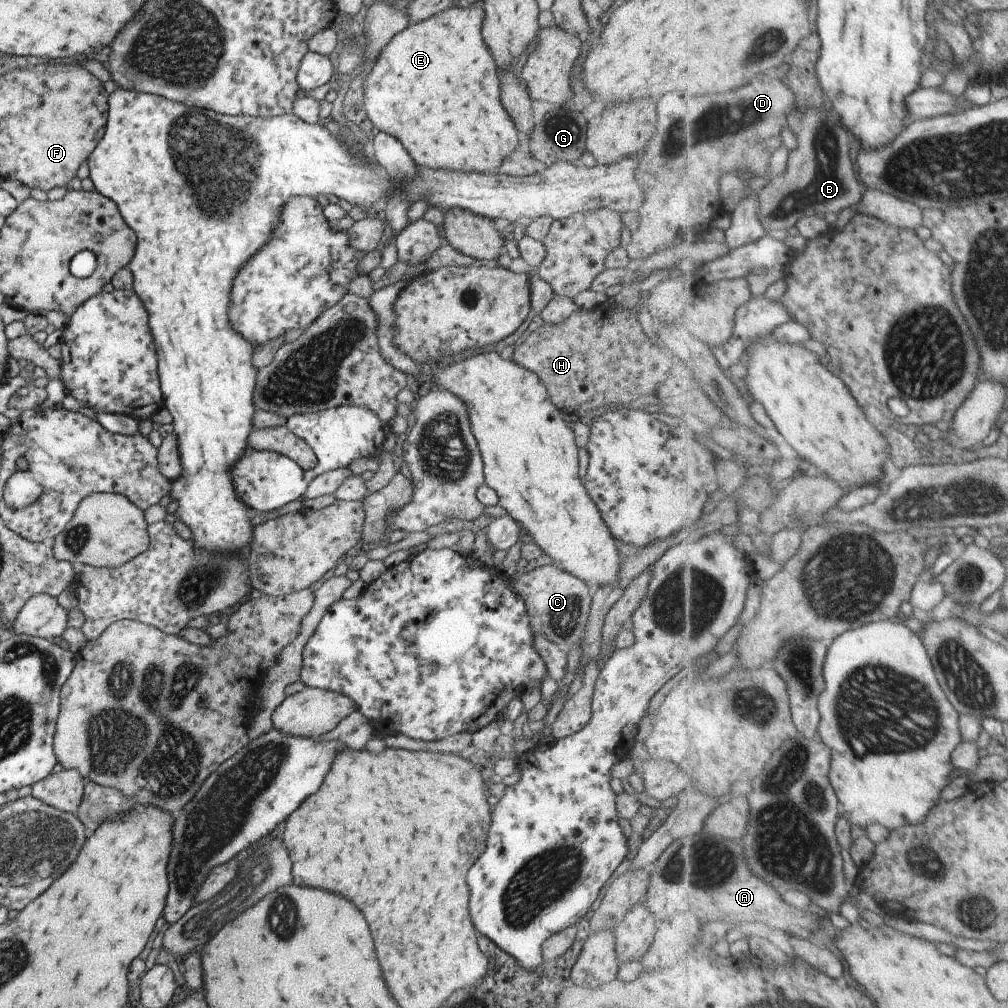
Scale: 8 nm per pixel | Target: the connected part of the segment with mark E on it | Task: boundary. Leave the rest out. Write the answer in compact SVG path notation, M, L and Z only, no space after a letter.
M480 4L471 5L465 9L451 6L417 24L407 25L401 32L394 34L382 48L382 51L379 51L375 62L371 65L364 78L360 106L363 112L365 112L365 116L367 116L373 127L394 136L401 142L410 158L421 168L445 169L446 171L457 171L458 173L469 171L475 171L476 173L493 172L498 167L501 159L505 158L517 144L516 128L513 126L509 115L505 112L501 104L500 82L494 60L481 38L480 32L483 17L484 10Z

